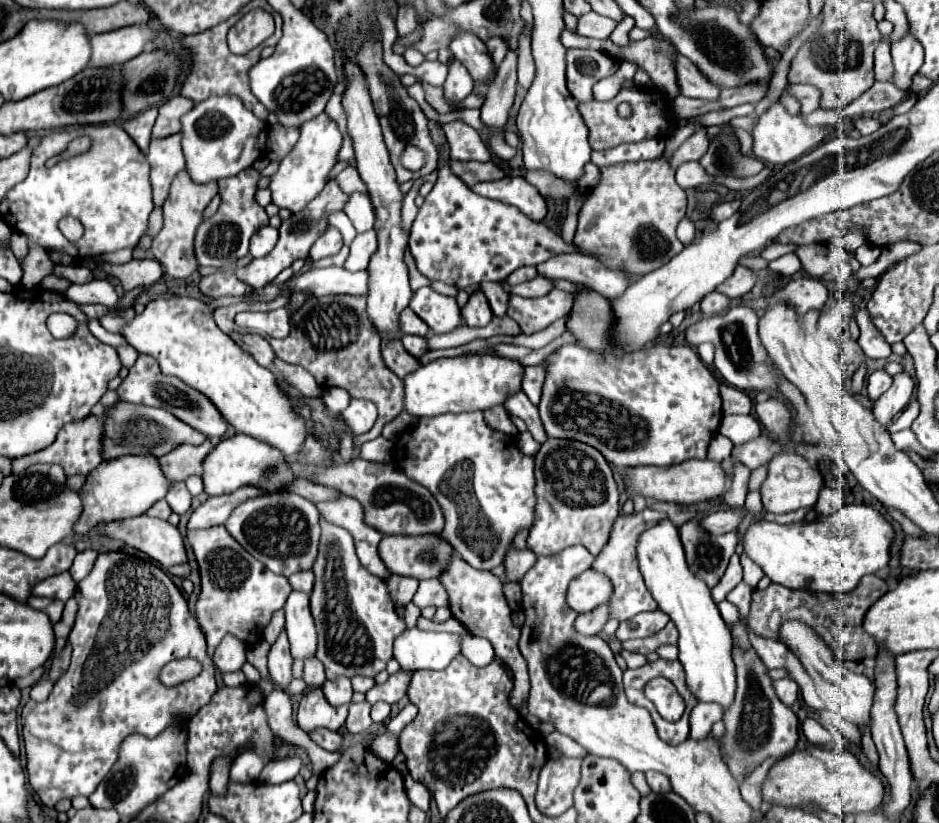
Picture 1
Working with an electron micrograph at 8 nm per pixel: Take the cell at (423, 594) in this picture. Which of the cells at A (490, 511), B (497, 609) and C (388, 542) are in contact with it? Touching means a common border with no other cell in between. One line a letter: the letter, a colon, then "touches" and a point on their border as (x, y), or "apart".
A: apart
B: touches (445, 590)
C: touches (428, 578)

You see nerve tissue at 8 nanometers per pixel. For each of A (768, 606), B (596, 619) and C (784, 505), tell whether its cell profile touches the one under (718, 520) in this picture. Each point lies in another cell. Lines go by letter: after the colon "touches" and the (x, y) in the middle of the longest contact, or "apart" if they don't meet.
A: apart
B: apart
C: apart

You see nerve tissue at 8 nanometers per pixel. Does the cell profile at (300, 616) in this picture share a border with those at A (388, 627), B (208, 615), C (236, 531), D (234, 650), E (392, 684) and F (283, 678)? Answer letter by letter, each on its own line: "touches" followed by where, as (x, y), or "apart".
A: touches (314, 623)
B: touches (286, 599)
C: apart
D: apart
E: apart
F: touches (289, 644)

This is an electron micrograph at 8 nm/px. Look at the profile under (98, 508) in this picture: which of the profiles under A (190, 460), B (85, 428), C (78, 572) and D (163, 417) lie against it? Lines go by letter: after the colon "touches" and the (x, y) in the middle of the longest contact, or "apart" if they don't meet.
A: touches (162, 470)
B: touches (95, 467)
C: apart
D: touches (131, 454)

